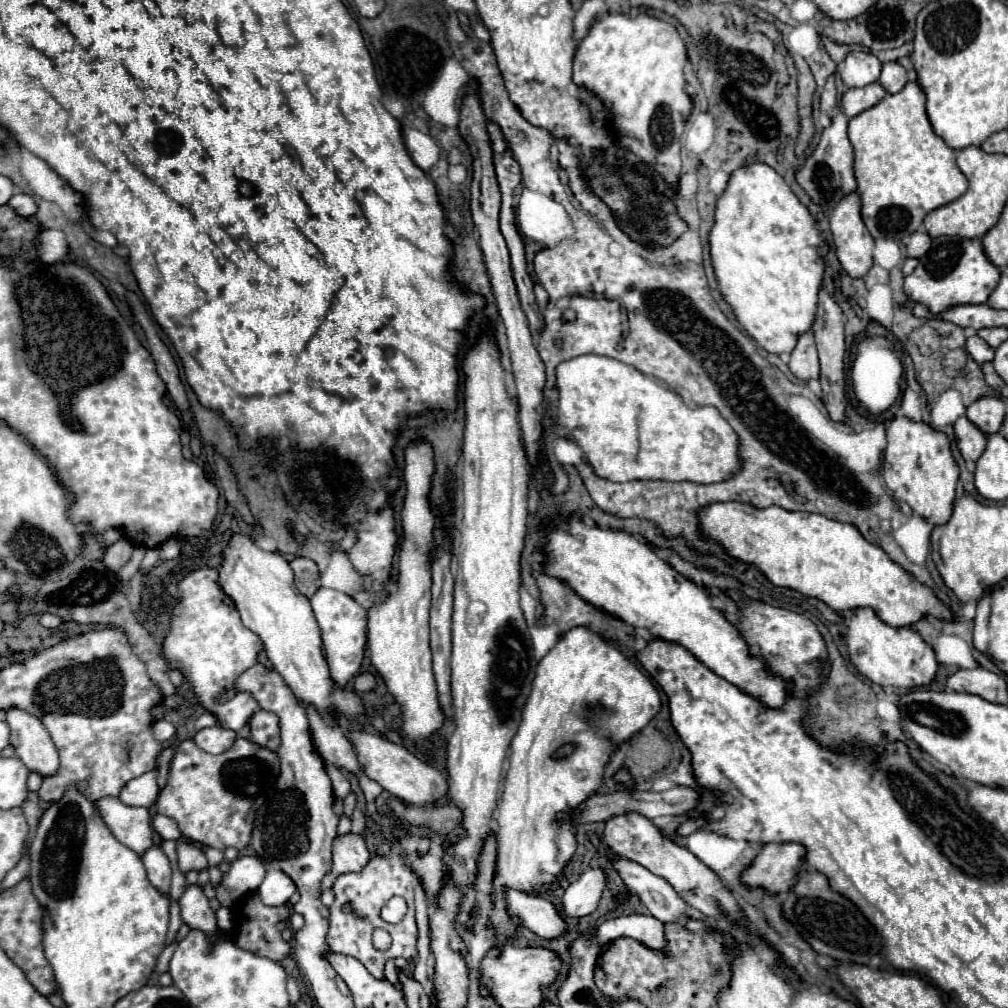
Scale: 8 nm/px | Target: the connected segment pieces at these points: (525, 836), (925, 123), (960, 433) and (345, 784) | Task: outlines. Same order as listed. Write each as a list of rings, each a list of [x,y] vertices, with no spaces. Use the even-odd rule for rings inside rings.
[[[575,626],[565,632],[557,644],[541,658],[531,694],[523,708],[521,726],[511,742],[509,770],[505,776],[505,790],[501,806],[495,810],[497,816],[497,862],[499,870],[493,880],[495,906],[491,914],[491,928],[495,930],[501,942],[513,940],[517,922],[507,914],[505,898],[501,886],[511,886],[515,890],[535,894],[537,886],[555,882],[569,858],[575,854],[575,836],[573,824],[555,824],[555,814],[563,810],[577,810],[583,800],[587,800],[603,780],[605,766],[611,758],[611,752],[637,732],[647,726],[647,722],[661,710],[661,698],[651,680],[617,648],[607,644],[607,640],[585,626]],[[563,744],[575,744],[575,752],[563,760],[553,760],[553,752]]]
[[[907,82],[907,86],[897,94],[887,94],[883,102],[875,104],[871,110],[857,114],[849,120],[849,140],[855,148],[855,178],[857,192],[861,196],[861,216],[873,238],[887,238],[893,242],[903,242],[903,238],[917,232],[923,218],[939,206],[953,202],[967,190],[967,178],[955,164],[955,150],[951,150],[931,128],[925,112],[925,92],[917,82]]]
[[[961,416],[955,422],[953,430],[955,430],[957,448],[959,448],[961,456],[965,458],[965,462],[975,462],[983,454],[983,450],[985,450],[987,436],[973,422],[969,422],[967,416]]]
[[[325,764],[325,770],[327,770],[327,776],[331,778],[331,782],[333,782],[333,792],[335,792],[335,796],[337,798],[345,798],[347,794],[349,794],[349,780],[341,774],[341,770],[339,768],[335,768],[333,764]]]

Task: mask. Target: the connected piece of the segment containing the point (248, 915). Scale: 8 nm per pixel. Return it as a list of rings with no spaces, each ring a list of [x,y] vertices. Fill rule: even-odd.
[[[249,892],[245,898],[235,902],[235,906],[231,906],[231,910],[233,910],[233,918],[235,918],[235,938],[233,938],[235,946],[239,946],[247,952],[253,952],[253,954],[263,954],[265,958],[271,958],[275,962],[281,962],[283,958],[289,956],[291,946],[289,946],[289,942],[285,942],[281,938],[281,930],[277,928],[277,924],[287,920],[291,914],[287,906],[277,906],[277,908],[267,906],[261,902],[257,892]]]

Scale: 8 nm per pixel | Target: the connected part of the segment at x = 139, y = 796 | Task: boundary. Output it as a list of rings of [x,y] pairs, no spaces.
[[[151,770],[139,778],[133,778],[123,786],[119,792],[119,800],[127,806],[147,806],[151,808],[157,800],[159,786],[157,786],[157,770]]]

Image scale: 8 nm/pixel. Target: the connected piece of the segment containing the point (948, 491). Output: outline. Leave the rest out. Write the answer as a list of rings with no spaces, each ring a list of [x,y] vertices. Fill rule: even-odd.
[[[897,416],[887,422],[886,439],[883,476],[893,498],[907,504],[933,526],[947,524],[953,512],[955,486],[959,480],[959,468],[951,456],[947,436],[923,422],[911,422],[905,416]]]

